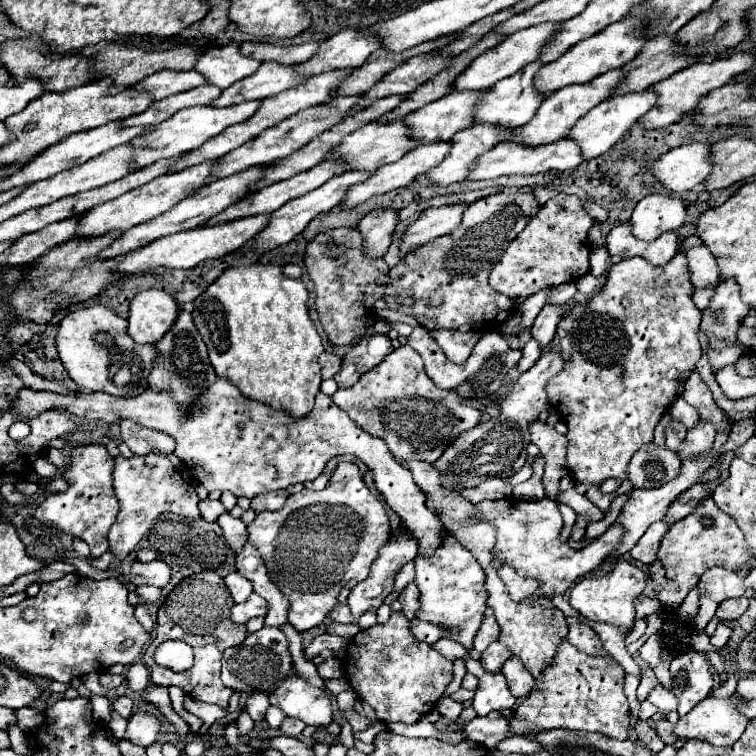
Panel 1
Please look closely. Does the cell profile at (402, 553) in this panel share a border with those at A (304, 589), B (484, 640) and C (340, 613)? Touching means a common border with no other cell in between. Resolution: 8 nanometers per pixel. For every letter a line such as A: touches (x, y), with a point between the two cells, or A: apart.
A: touches (375, 558)
B: apart
C: touches (350, 612)

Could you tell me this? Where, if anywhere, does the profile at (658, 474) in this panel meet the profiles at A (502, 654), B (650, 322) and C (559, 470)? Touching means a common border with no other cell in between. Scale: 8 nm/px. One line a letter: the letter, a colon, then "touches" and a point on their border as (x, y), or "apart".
A: apart
B: touches (631, 460)
C: apart

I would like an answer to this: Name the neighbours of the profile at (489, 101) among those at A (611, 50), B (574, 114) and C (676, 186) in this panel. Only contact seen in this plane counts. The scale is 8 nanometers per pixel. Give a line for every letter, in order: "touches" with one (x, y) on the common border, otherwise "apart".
A: touches (534, 81)
B: touches (530, 119)
C: apart

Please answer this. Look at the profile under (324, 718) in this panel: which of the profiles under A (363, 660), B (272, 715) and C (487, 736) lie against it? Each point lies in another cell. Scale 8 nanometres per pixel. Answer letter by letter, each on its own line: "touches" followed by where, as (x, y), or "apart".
A: apart
B: touches (279, 709)
C: apart

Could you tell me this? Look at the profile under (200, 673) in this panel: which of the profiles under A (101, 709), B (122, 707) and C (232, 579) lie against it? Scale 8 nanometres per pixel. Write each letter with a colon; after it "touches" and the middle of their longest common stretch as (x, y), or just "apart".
A: apart
B: apart
C: touches (228, 590)

